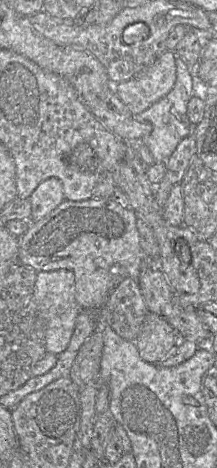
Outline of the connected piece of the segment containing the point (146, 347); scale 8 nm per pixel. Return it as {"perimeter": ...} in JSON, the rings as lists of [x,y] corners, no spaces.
{"perimeter":[[[149,312],[135,344],[145,362],[156,364],[163,360],[180,340],[176,330],[162,315]]]}

